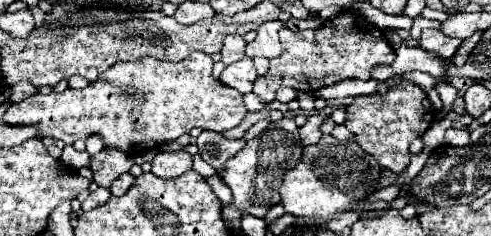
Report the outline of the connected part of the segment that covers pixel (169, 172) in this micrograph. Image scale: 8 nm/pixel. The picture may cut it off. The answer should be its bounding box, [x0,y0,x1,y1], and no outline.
[152,151,192,179]

